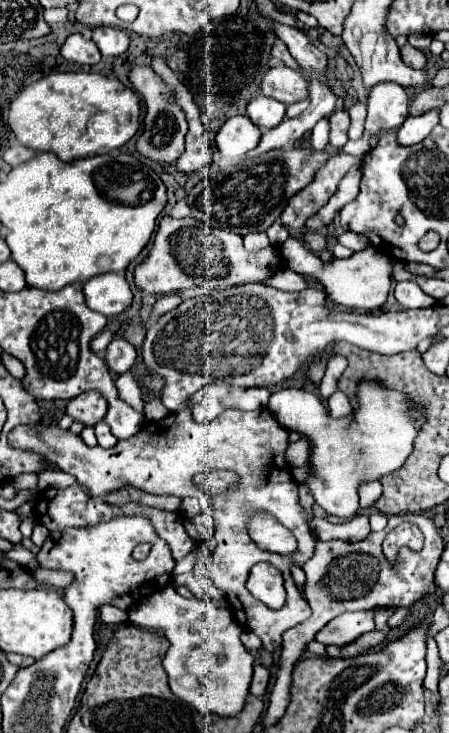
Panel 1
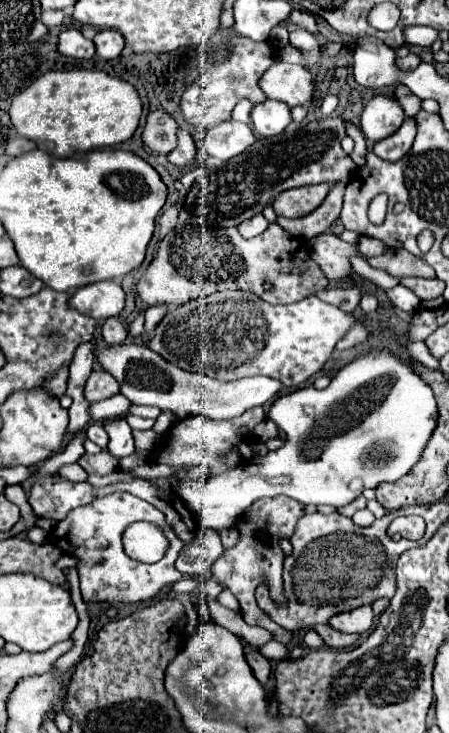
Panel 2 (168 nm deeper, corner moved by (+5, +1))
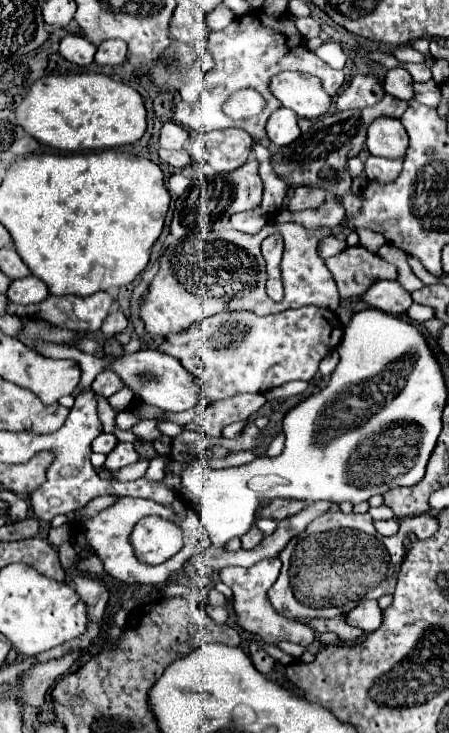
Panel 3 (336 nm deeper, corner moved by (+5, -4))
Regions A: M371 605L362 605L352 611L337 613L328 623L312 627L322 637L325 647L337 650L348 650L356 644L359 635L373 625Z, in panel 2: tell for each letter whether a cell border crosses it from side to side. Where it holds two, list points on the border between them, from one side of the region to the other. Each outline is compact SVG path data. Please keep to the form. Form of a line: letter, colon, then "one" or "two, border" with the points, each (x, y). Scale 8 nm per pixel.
A: two, border (327, 624), (343, 632), (357, 632), (359, 634)

